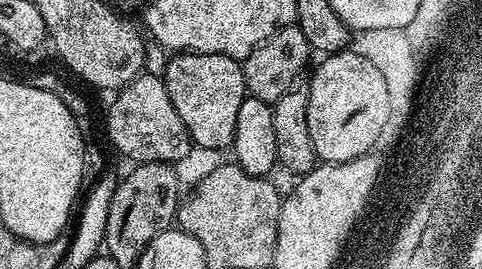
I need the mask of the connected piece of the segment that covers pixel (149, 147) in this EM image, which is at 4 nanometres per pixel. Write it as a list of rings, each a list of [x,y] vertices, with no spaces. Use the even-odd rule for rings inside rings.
[[[161,75],[137,76],[131,84],[125,84],[117,89],[114,101],[106,112],[106,136],[114,143],[114,148],[122,156],[127,156],[130,162],[140,164],[174,164],[182,160],[192,149],[192,141],[184,122],[180,122],[180,114],[176,114],[176,106],[172,106],[172,98],[168,98],[165,79]]]

